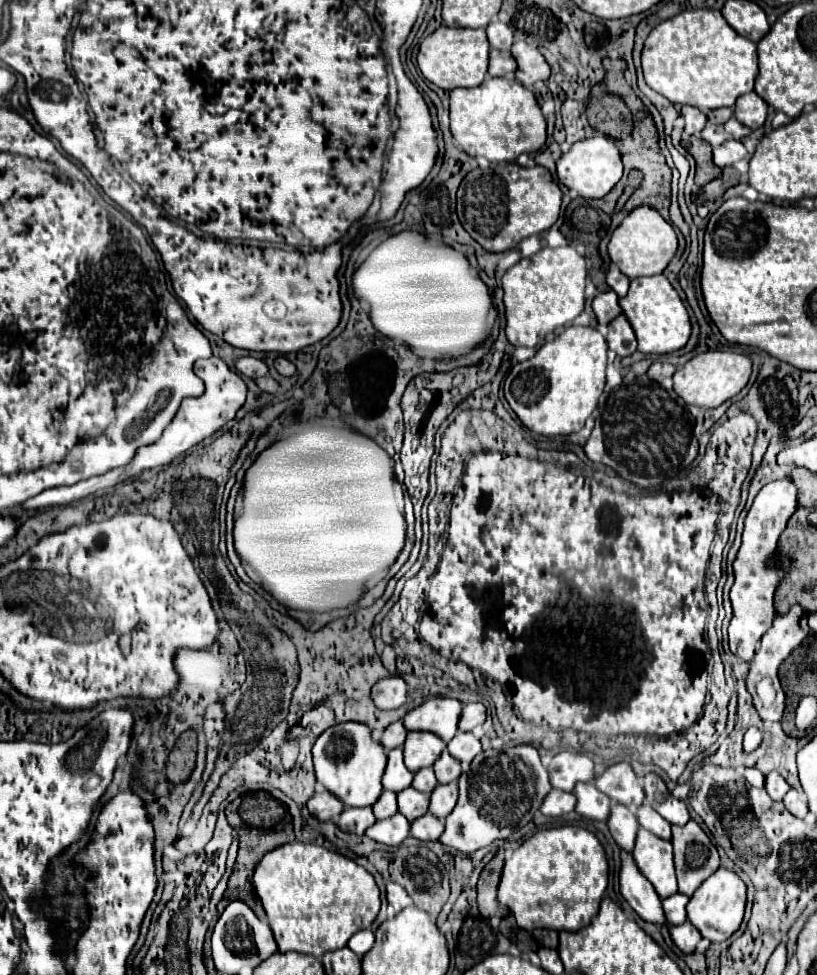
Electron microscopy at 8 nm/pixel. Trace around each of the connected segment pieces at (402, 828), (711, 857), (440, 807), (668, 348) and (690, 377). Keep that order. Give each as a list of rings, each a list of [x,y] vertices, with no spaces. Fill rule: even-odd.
[[[397,813],[389,819],[377,821],[365,831],[365,835],[383,845],[399,845],[409,837],[409,821],[401,813]]]
[[[691,819],[687,825],[671,827],[673,859],[679,881],[679,893],[691,897],[695,889],[719,869],[719,853],[709,843],[707,833]]]
[[[457,781],[447,783],[447,785],[437,785],[429,797],[429,811],[443,821],[449,811],[453,811],[453,807],[457,805]]]
[[[665,275],[633,279],[629,285],[629,293],[623,299],[619,299],[619,305],[637,335],[637,343],[639,343],[637,351],[665,355],[685,347],[685,343],[689,341],[689,335],[691,335],[689,313]]]
[[[707,351],[689,359],[681,369],[673,375],[673,389],[687,405],[701,407],[719,407],[727,399],[735,397],[749,381],[751,375],[751,359],[733,351]]]

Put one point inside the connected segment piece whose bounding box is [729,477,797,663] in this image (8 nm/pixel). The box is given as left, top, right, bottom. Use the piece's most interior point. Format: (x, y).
(752, 593)

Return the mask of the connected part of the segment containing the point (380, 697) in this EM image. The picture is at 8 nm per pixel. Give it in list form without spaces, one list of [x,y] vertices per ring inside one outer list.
[[[399,675],[383,677],[373,685],[371,699],[383,711],[399,709],[407,699],[407,683]]]

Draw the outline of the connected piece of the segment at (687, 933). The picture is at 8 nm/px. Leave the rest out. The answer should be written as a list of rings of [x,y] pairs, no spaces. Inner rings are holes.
[[[681,923],[681,925],[669,925],[669,933],[673,943],[683,951],[683,953],[693,953],[695,945],[701,941],[701,933],[689,923]]]

